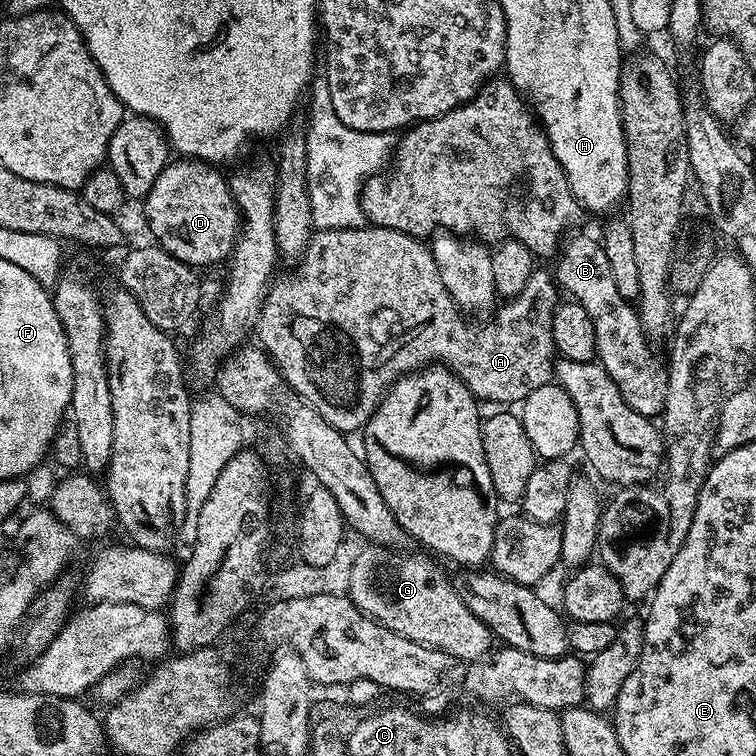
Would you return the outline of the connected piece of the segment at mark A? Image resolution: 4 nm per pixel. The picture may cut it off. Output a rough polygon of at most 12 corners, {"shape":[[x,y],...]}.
{"shape":[[313,231],[259,343],[359,433],[401,376],[477,401],[553,383],[558,288],[471,324],[421,237]]}

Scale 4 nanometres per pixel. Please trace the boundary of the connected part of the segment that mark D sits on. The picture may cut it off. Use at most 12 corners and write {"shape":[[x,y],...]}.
{"shape":[[180,158],[142,203],[151,239],[203,270],[240,210],[223,171]]}

